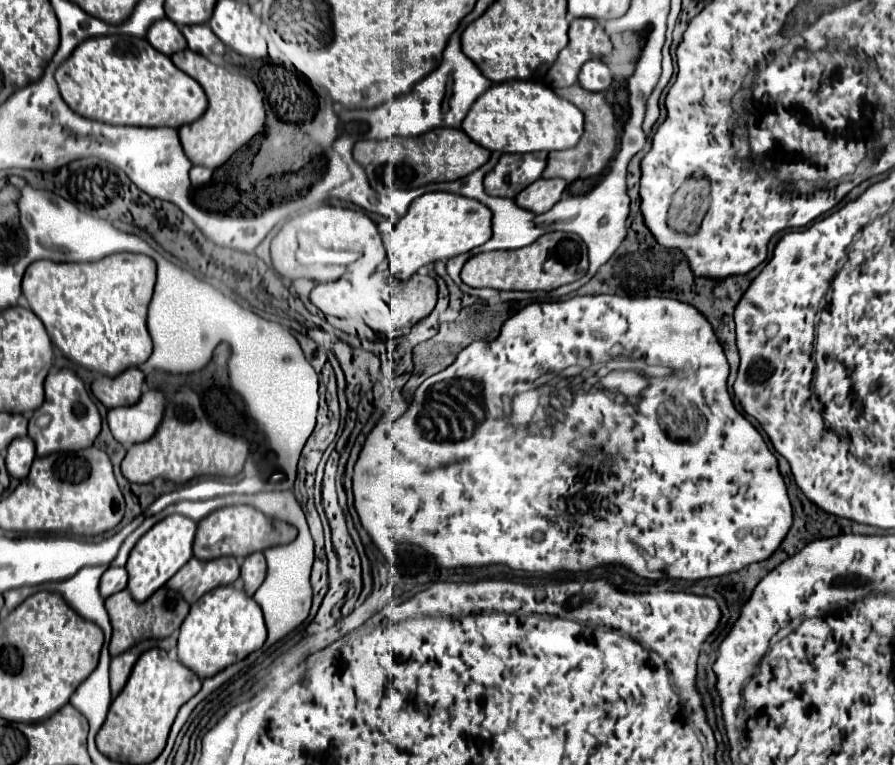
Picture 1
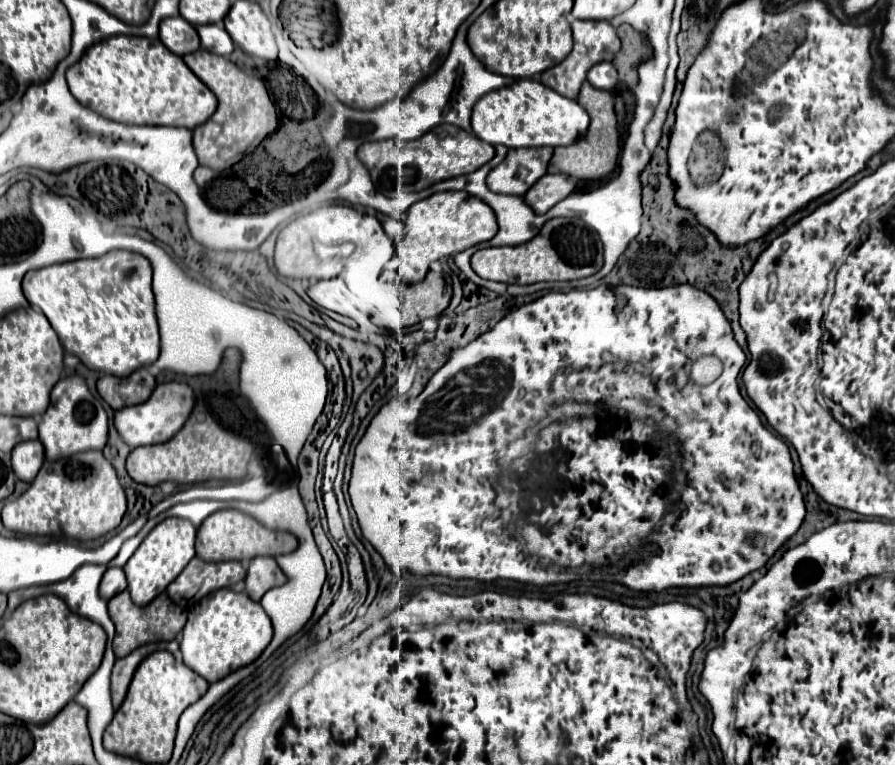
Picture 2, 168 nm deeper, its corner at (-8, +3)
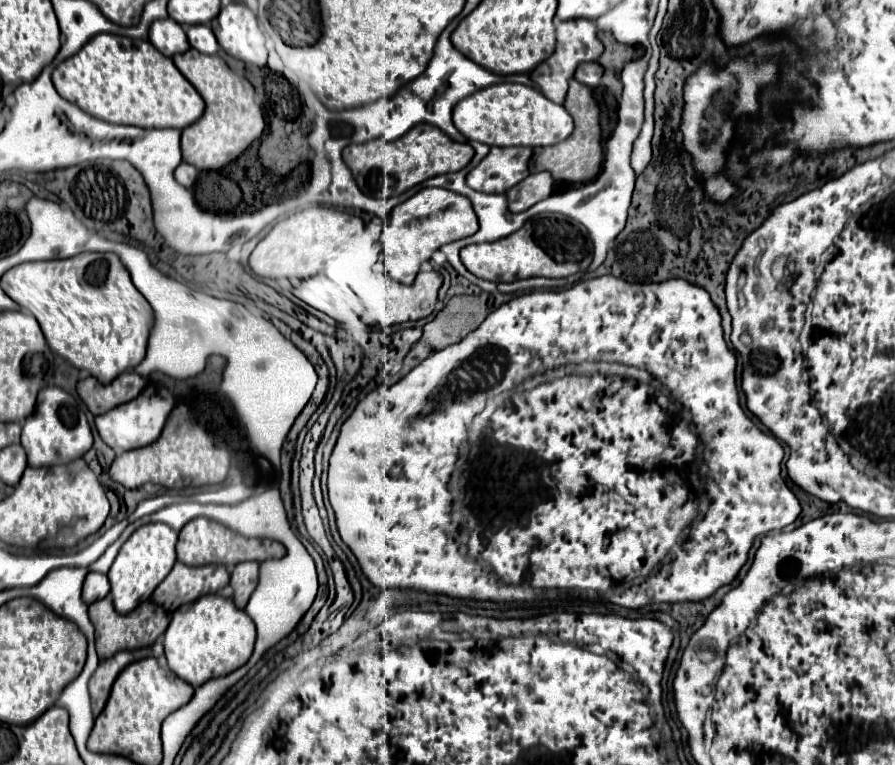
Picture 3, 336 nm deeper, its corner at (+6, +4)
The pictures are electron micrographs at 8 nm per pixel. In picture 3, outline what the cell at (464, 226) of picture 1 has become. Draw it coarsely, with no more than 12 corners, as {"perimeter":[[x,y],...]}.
{"perimeter":[[423,188],[383,226],[387,272],[413,284],[435,250],[479,230],[469,198]]}

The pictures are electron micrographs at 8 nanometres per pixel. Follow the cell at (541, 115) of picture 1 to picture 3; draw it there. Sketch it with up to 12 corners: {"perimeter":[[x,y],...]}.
{"perimeter":[[525,84],[463,98],[453,122],[487,146],[553,146],[573,132]]}

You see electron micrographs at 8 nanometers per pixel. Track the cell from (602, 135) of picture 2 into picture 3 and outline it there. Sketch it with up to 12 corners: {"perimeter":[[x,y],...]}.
{"perimeter":[[569,80],[563,102],[575,120],[557,146],[537,148],[531,172],[591,182],[603,164],[599,108]]}

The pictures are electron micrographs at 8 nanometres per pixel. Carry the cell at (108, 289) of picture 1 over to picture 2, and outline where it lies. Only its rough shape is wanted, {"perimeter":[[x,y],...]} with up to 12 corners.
{"perimeter":[[143,255],[29,271],[65,351],[127,377],[159,357]]}

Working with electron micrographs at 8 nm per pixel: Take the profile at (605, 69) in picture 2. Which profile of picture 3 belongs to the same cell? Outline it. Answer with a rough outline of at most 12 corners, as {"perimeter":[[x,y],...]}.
{"perimeter":[[583,62],[575,80],[591,88],[599,86],[603,66],[599,62]]}

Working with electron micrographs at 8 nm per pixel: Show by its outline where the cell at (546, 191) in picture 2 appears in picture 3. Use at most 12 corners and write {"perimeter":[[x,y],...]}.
{"perimeter":[[549,172],[529,174],[507,192],[509,210],[523,212],[553,192]]}

